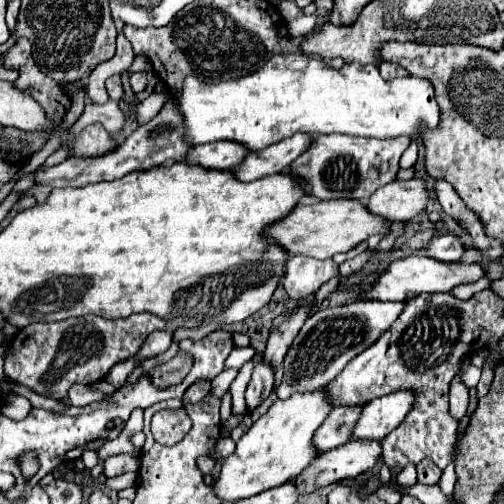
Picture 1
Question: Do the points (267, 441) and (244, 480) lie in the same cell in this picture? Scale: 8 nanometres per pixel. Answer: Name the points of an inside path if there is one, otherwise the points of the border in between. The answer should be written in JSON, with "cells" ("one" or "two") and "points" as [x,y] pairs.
{"cells":"one","points":[[259,460]]}

